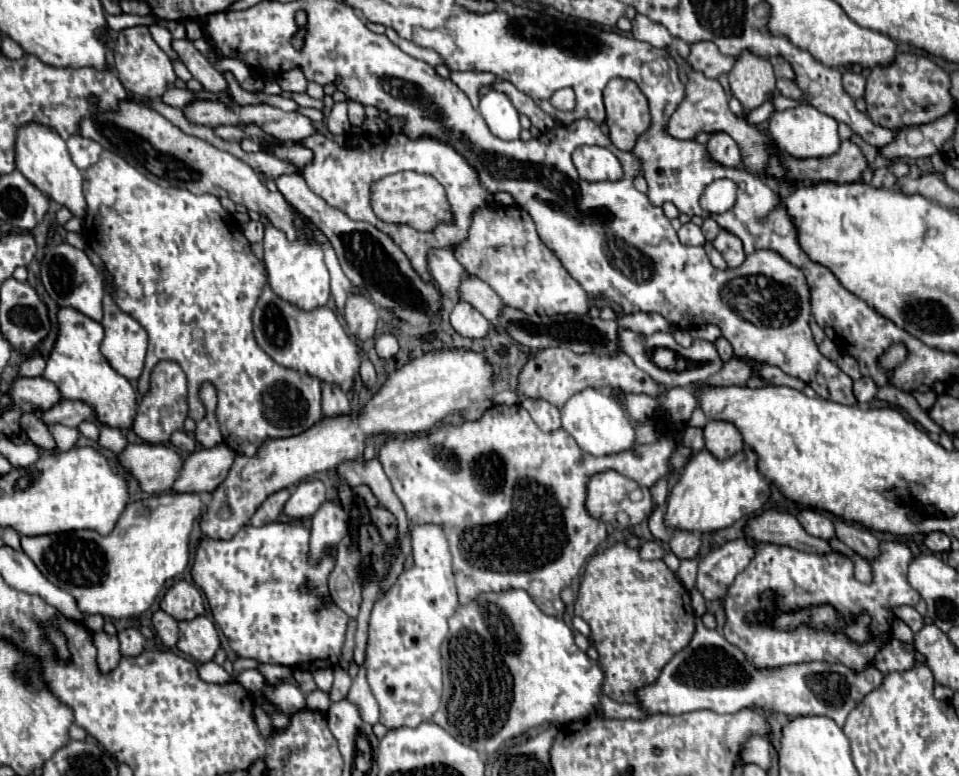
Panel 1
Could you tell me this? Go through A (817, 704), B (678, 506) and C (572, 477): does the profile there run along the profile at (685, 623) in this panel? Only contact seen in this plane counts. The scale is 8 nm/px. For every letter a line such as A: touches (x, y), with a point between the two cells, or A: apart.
A: touches (666, 663)
B: apart
C: touches (587, 561)

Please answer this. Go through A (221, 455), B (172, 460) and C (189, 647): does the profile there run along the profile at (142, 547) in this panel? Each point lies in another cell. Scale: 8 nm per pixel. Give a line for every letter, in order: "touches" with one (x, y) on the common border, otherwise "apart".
A: touches (188, 492)
B: touches (162, 492)
C: apart

